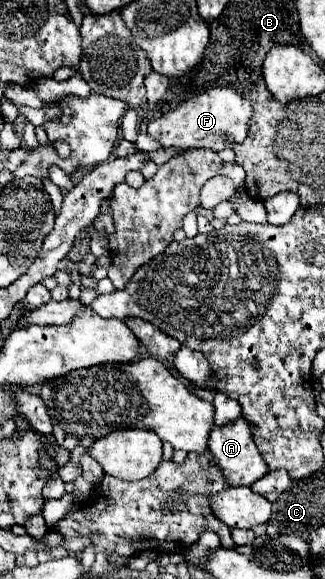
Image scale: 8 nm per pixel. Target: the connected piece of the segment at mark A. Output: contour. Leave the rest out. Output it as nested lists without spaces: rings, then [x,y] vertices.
[[[239,418],[237,422],[221,428],[213,426],[213,430],[209,432],[209,452],[211,452],[211,464],[223,470],[223,476],[229,486],[251,486],[255,480],[263,478],[265,472],[269,472],[257,446],[253,444],[251,424],[245,418]]]

